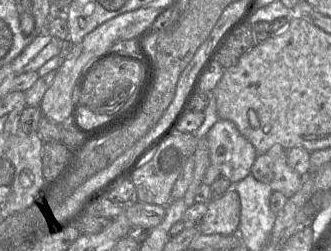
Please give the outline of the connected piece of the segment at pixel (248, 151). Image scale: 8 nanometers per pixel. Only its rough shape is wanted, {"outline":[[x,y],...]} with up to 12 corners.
{"outline":[[234,123],[206,138],[210,164],[236,184],[257,153]]}

